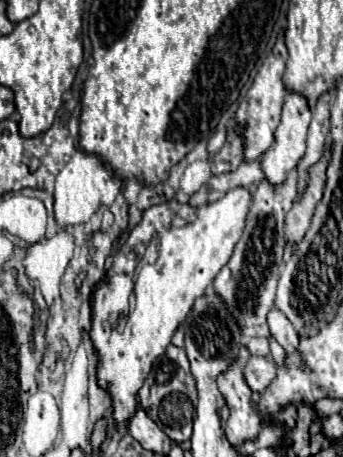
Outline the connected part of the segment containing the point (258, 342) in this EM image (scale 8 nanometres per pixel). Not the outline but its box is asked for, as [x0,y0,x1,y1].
[248,337,270,357]

